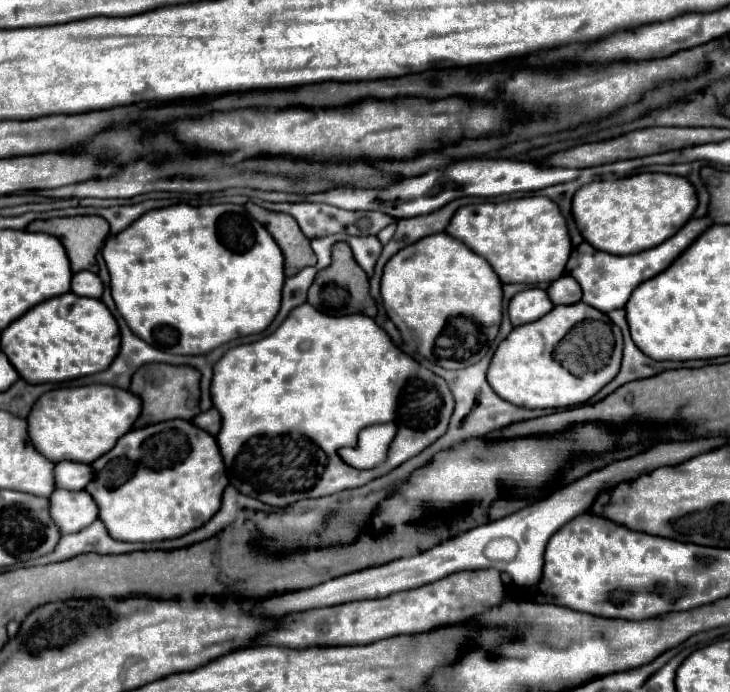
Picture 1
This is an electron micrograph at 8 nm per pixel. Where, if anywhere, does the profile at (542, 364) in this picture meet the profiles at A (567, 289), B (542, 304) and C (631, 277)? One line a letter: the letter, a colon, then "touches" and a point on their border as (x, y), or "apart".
A: touches (567, 304)
B: touches (535, 319)
C: touches (594, 307)

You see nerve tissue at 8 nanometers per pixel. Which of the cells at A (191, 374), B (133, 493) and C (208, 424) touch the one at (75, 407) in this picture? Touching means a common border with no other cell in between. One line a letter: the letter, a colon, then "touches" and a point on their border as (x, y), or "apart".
A: touches (140, 405)
B: touches (111, 447)
C: apart

